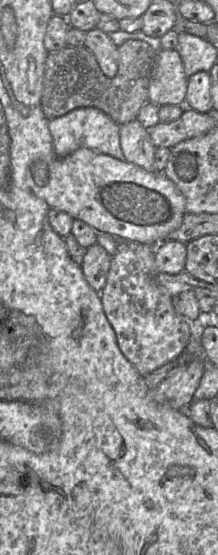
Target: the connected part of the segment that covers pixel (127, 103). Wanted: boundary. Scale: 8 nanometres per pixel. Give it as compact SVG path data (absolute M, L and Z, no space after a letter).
M125 41L117 48L118 71L112 78L104 75L95 55L85 46L66 46L48 52L41 95L45 117L53 120L77 108L93 107L107 114L118 125L135 120L142 106L148 102L157 52L145 41Z

